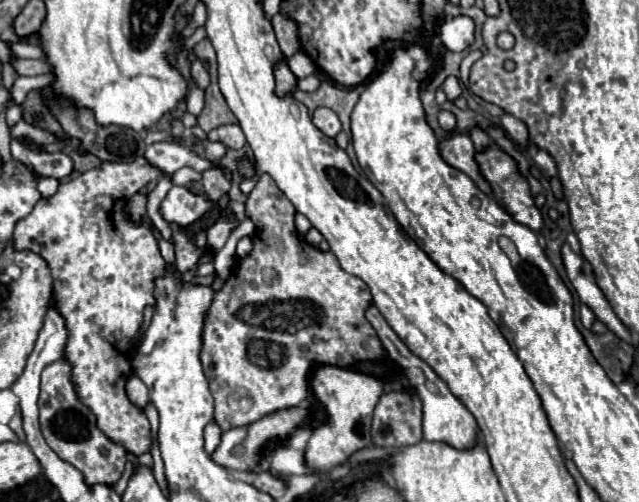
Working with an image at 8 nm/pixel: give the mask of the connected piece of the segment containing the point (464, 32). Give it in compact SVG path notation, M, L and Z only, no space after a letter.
M451 17L441 27L441 41L449 51L465 51L473 43L475 23L471 17Z

